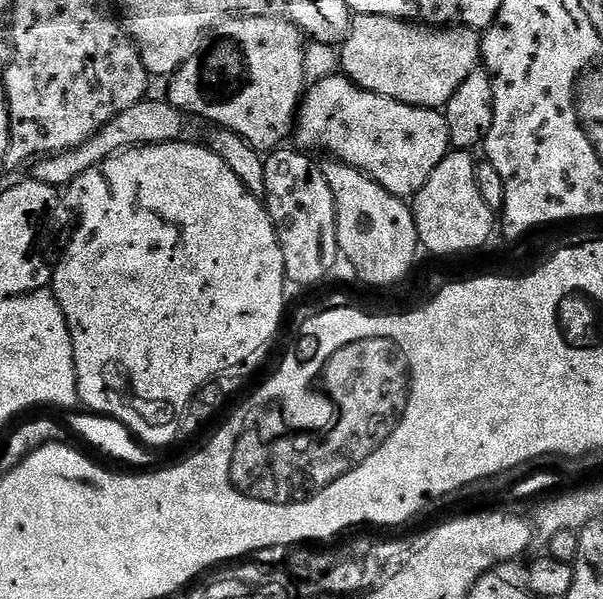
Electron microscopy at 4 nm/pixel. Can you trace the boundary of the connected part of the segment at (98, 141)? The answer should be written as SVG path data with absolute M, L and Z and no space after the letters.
M146 98L130 106L130 110L118 114L109 124L99 128L89 140L84 140L78 147L37 159L31 165L31 168L33 167L30 172L31 179L48 184L54 189L64 190L67 184L68 187L75 185L76 179L86 174L86 170L96 168L102 162L109 160L111 156L125 152L128 148L138 148L141 144L169 144L172 140L181 139L185 135L183 133L185 113L168 103L167 99L152 99Z

